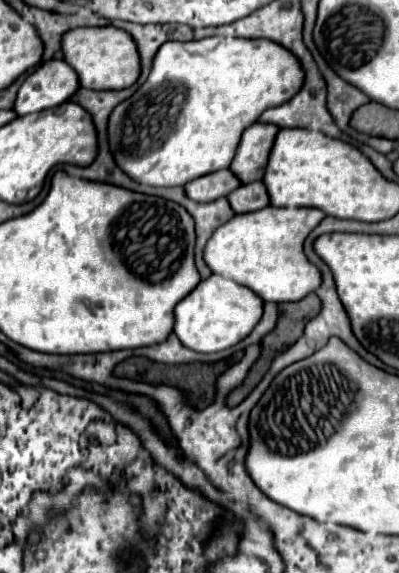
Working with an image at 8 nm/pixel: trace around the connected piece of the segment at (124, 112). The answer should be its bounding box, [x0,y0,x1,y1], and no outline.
[110,36,302,186]

